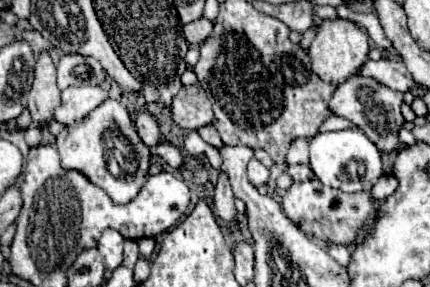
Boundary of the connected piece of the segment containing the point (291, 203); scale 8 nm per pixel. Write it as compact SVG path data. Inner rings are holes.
M310 180L310 182L294 182L282 198L282 208L284 208L286 216L302 232L312 234L320 240L330 240L334 244L348 246L364 236L366 228L376 218L378 204L368 196L368 192L348 194L342 190L324 186L320 180Z

